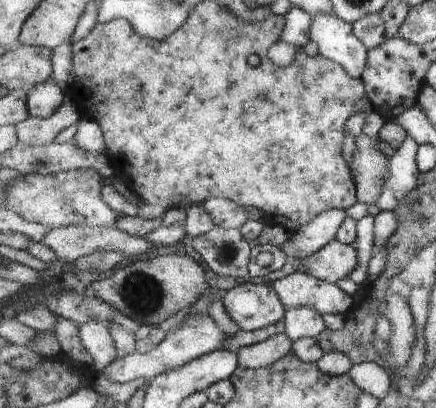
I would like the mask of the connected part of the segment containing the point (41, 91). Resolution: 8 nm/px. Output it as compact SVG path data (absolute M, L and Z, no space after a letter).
M53 78L27 91L28 108L30 114L36 118L48 118L55 115L68 95L53 81Z

